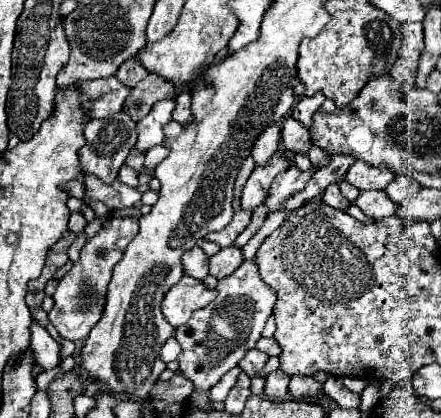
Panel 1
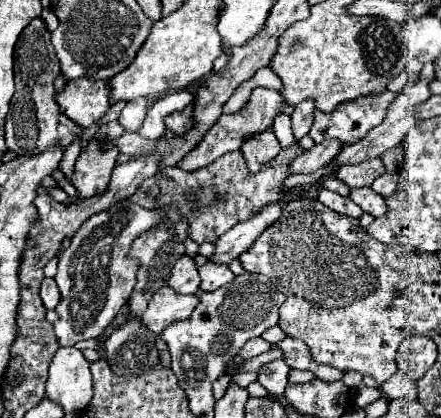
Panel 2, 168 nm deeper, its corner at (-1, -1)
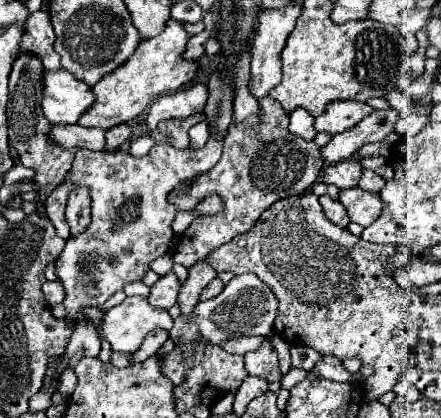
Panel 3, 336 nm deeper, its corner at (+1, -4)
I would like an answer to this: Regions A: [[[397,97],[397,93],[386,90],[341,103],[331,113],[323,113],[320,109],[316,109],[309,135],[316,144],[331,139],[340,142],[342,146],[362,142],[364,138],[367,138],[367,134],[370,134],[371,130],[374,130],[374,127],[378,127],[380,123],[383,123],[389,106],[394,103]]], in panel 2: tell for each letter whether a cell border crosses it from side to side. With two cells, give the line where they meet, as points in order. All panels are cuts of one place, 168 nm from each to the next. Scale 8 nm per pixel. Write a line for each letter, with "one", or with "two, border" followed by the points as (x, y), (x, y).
A: one

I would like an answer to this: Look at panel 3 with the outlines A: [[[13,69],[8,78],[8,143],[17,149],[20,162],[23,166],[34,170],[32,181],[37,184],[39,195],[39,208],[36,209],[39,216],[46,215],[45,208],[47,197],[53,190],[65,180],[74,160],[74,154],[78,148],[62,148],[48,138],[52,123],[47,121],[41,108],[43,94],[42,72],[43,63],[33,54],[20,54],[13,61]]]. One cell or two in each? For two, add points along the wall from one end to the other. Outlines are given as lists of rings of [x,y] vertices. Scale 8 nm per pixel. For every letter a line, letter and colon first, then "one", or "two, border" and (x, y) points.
A: one

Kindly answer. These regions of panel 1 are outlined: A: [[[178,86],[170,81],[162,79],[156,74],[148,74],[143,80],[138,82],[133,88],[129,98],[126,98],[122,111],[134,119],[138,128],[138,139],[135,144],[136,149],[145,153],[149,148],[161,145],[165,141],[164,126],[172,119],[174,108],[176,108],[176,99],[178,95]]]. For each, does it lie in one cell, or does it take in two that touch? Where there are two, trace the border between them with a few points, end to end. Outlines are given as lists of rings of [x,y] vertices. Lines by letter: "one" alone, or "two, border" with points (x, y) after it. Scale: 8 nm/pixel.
A: two, border (174, 97), (160, 99), (137, 122)

